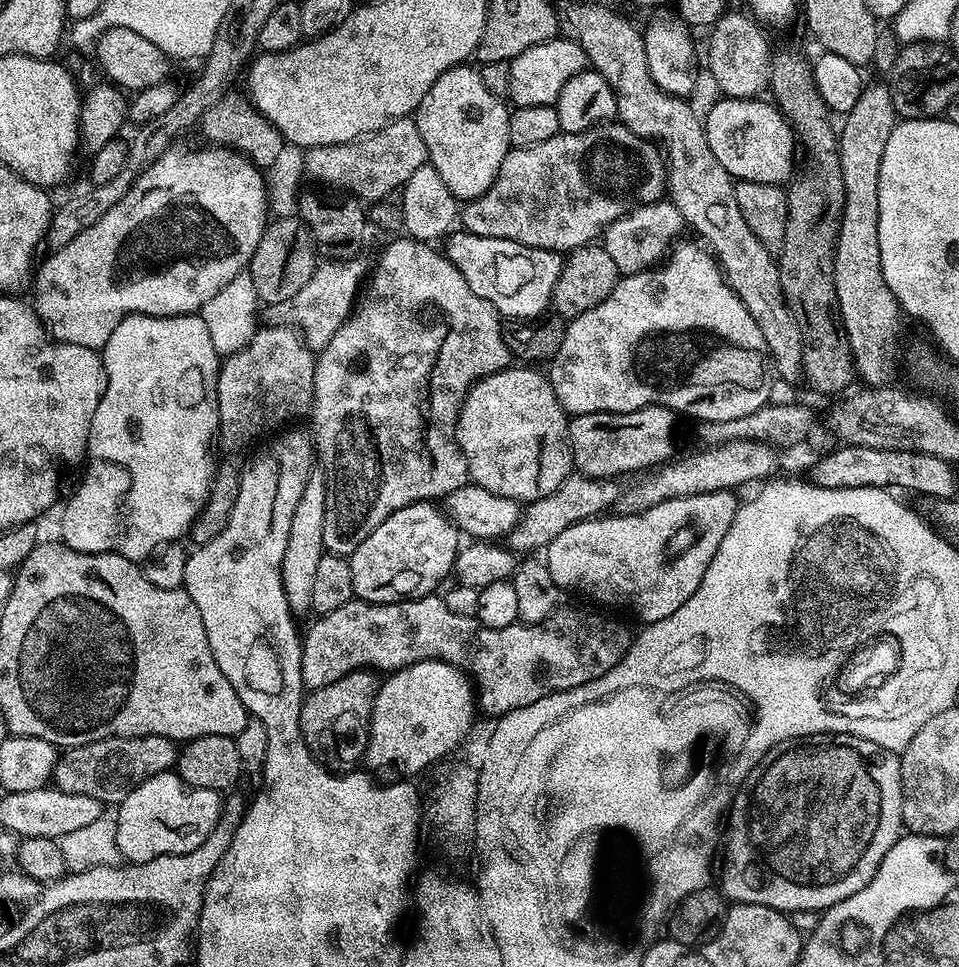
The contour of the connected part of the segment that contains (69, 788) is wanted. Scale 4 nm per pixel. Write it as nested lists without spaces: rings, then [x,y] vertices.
[[[111,736],[98,742],[69,748],[59,757],[55,787],[66,794],[86,794],[101,805],[118,806],[135,788],[150,778],[175,769],[178,744],[161,736]]]

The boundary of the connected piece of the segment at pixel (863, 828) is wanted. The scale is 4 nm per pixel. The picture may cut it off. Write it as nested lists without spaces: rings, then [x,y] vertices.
[[[836,734],[831,737],[832,744],[816,744],[820,742],[813,742],[811,739],[804,738],[798,740],[787,740],[781,744],[775,745],[769,752],[764,755],[760,761],[754,766],[754,770],[750,770],[748,777],[744,779],[743,784],[736,789],[736,794],[732,798],[730,811],[726,816],[726,828],[728,824],[728,841],[723,841],[722,852],[724,848],[724,865],[720,868],[720,884],[718,888],[721,893],[729,901],[738,904],[757,904],[758,906],[770,906],[774,910],[785,914],[793,914],[792,912],[816,912],[815,914],[823,913],[824,909],[832,908],[838,902],[842,902],[846,898],[850,898],[850,894],[858,894],[858,890],[862,890],[874,878],[874,874],[878,870],[878,866],[882,862],[882,858],[886,858],[886,854],[895,846],[897,840],[902,835],[902,786],[900,785],[900,758],[899,755],[890,750],[886,750],[882,746],[878,746],[874,742],[870,742],[866,738],[858,738],[857,736],[845,736],[843,734]]]

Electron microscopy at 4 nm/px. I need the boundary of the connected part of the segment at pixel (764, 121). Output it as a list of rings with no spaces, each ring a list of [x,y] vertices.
[[[719,99],[702,120],[706,142],[710,142],[714,158],[718,158],[718,162],[722,162],[722,166],[726,166],[726,170],[737,181],[750,180],[783,185],[794,172],[794,133],[775,103],[760,99]]]

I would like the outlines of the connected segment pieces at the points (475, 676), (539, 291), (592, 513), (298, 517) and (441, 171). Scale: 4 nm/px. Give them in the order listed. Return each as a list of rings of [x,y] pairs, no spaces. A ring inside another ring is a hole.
[[[436,594],[419,596],[416,600],[400,600],[397,604],[371,604],[353,598],[346,602],[346,606],[330,610],[330,614],[316,616],[308,633],[303,633],[304,687],[311,690],[330,686],[330,682],[338,682],[338,678],[357,670],[379,670],[381,673],[391,674],[398,668],[408,668],[423,660],[445,660],[474,681],[481,711],[492,716],[491,718],[499,718],[519,707],[530,706],[552,692],[568,691],[600,678],[607,671],[613,670],[630,650],[634,632],[622,621],[599,616],[596,612],[587,612],[584,608],[564,607],[557,606],[545,620],[537,624],[517,622],[505,628],[491,628],[479,624],[475,616],[453,614],[446,610],[446,602]]]
[[[456,231],[447,237],[446,255],[462,278],[466,278],[470,290],[478,294],[478,298],[486,298],[486,302],[494,305],[501,317],[515,318],[520,322],[535,321],[549,311],[552,291],[564,269],[565,261],[561,253],[522,246],[502,238],[486,238],[473,232]]]
[[[583,474],[568,475],[562,482],[562,486],[558,486],[558,490],[531,501],[523,509],[520,523],[506,537],[507,547],[516,554],[536,554],[539,553],[536,552],[539,548],[540,551],[547,549],[548,544],[554,542],[554,538],[558,538],[558,534],[562,534],[562,530],[583,520],[590,520],[607,513],[622,493],[621,486],[616,484],[619,483],[612,478]]]
[[[323,471],[309,472],[306,478],[306,490],[302,490],[302,498],[298,498],[298,507],[294,510],[294,519],[290,521],[290,538],[286,540],[286,554],[282,560],[280,572],[287,602],[293,614],[312,612],[314,577],[318,574],[318,562],[322,562],[322,558],[326,555],[322,526],[326,526],[327,485]]]
[[[472,66],[446,70],[446,74],[442,74],[442,78],[438,78],[438,82],[430,86],[430,90],[426,90],[426,98],[422,98],[414,113],[418,134],[422,134],[422,142],[426,142],[428,163],[434,170],[438,170],[438,175],[441,176],[442,182],[446,182],[450,194],[454,194],[460,202],[473,200],[490,190],[494,178],[498,178],[498,170],[506,154],[510,151],[509,105],[501,97],[490,94],[490,90],[486,90],[486,82],[482,82],[479,71],[475,67],[468,67]]]

